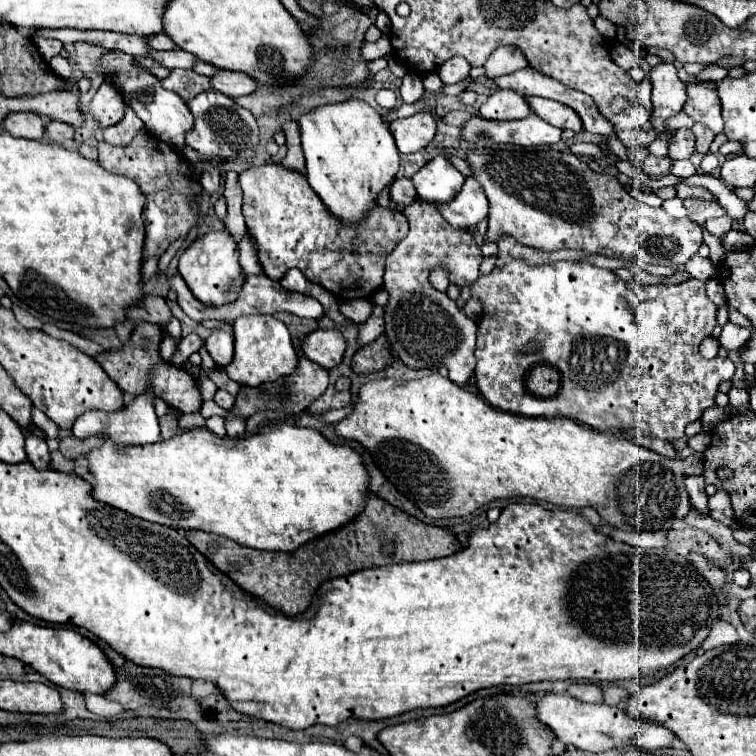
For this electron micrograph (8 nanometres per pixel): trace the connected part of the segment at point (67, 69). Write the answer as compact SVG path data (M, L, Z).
M57 55L50 60L49 67L56 75L60 77L65 79L75 79L73 69L68 60L60 55Z

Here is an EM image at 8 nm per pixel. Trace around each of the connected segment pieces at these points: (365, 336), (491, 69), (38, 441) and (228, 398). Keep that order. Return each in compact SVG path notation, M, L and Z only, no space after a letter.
M375 306L371 318L367 318L367 322L359 326L359 342L371 344L375 338L381 336L381 332L383 332L383 308Z
M499 46L485 62L485 76L487 78L499 78L505 74L511 74L515 70L521 70L527 66L525 56L515 46Z
M29 434L25 438L25 452L27 452L27 460L39 468L39 470L47 470L49 468L49 450L43 438L37 438L33 434Z
M217 390L215 404L221 406L221 408L225 408L225 410L231 410L231 406L235 404L235 396L231 396L227 390Z

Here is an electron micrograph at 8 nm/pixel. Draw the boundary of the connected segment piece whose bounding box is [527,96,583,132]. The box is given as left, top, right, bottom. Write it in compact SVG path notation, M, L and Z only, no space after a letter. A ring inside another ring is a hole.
M533 96L533 98L527 98L527 104L531 106L531 110L537 116L541 116L545 122L549 122L549 124L553 124L557 128L569 128L573 132L583 130L581 118L569 106L563 106L561 102Z

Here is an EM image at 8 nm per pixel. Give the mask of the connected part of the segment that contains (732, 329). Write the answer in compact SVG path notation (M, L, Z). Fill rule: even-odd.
M727 322L723 326L723 332L719 336L719 342L721 342L721 346L725 350L737 352L737 350L741 350L741 346L747 342L749 336L751 336L751 330L749 328L743 328L743 326L737 326L737 324Z

